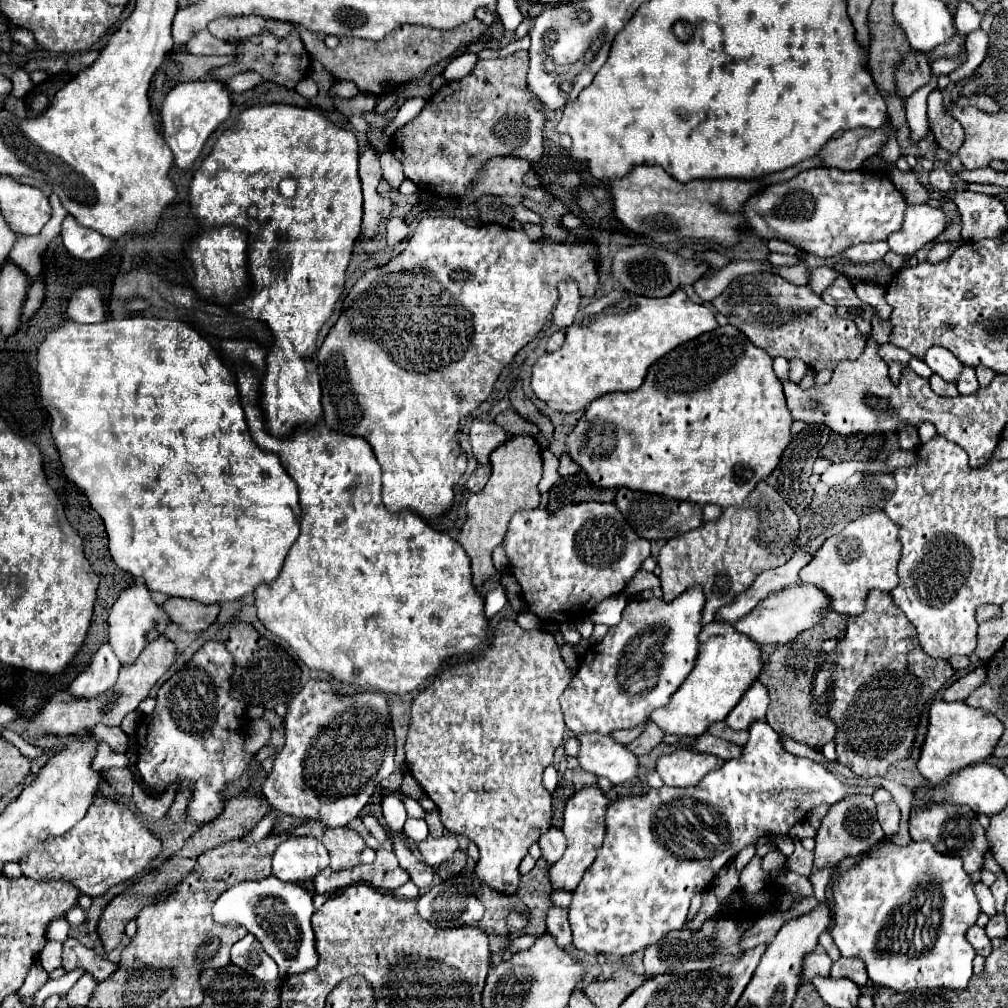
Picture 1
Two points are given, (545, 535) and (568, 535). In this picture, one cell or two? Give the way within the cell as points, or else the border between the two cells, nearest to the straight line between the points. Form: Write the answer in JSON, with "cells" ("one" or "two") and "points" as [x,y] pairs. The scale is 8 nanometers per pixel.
{"cells":"one","points":[[557,534]]}

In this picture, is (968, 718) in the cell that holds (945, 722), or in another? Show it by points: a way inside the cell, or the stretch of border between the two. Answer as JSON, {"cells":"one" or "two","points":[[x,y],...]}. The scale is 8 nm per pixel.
{"cells":"one","points":[[957,726]]}

